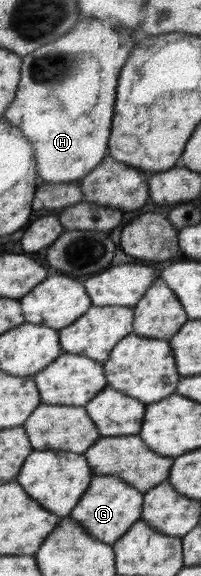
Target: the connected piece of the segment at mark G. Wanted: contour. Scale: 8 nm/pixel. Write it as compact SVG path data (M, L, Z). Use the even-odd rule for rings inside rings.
M96 476L70 516L81 522L92 536L113 545L141 520L144 504L145 494L133 488L129 483L126 484L114 476Z

